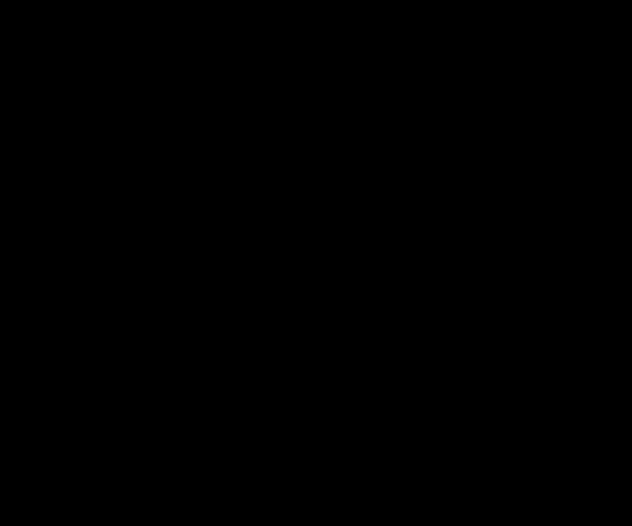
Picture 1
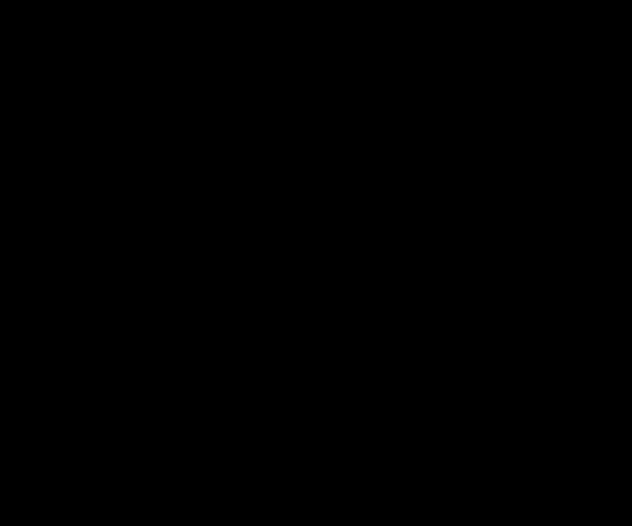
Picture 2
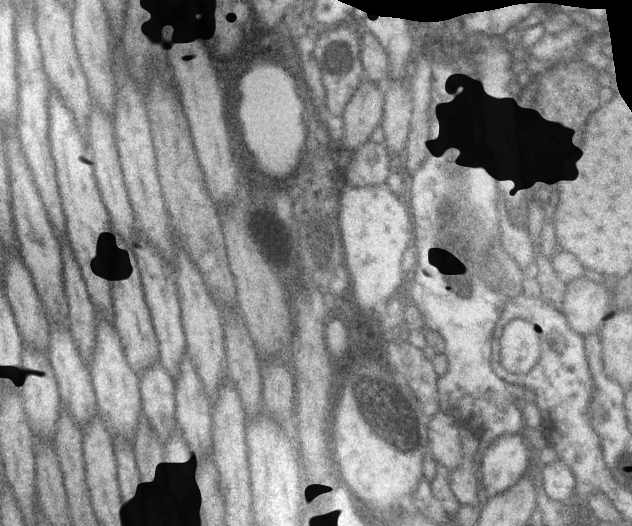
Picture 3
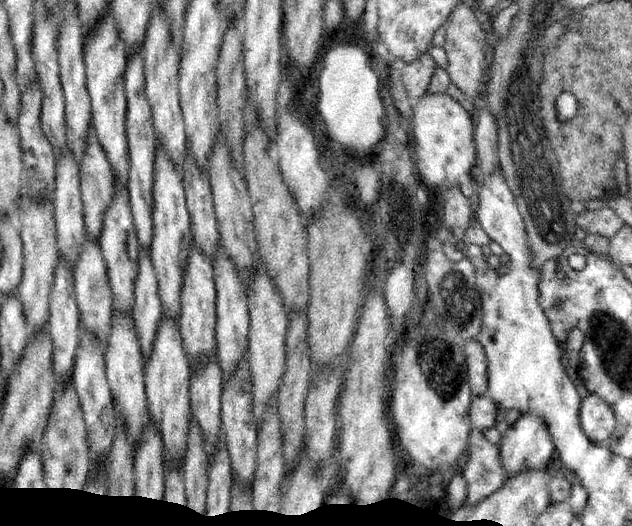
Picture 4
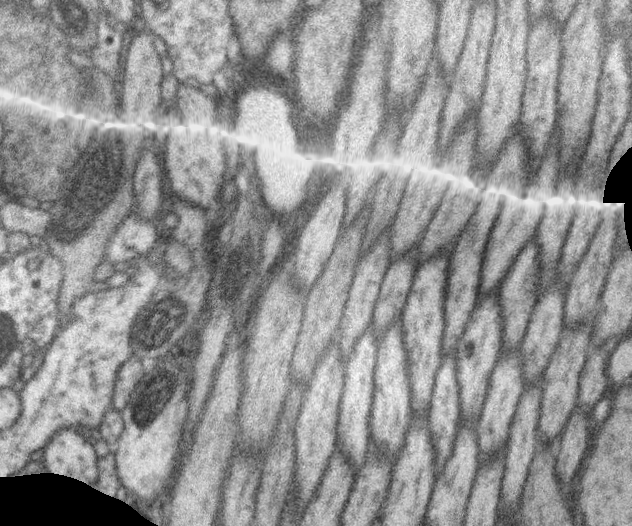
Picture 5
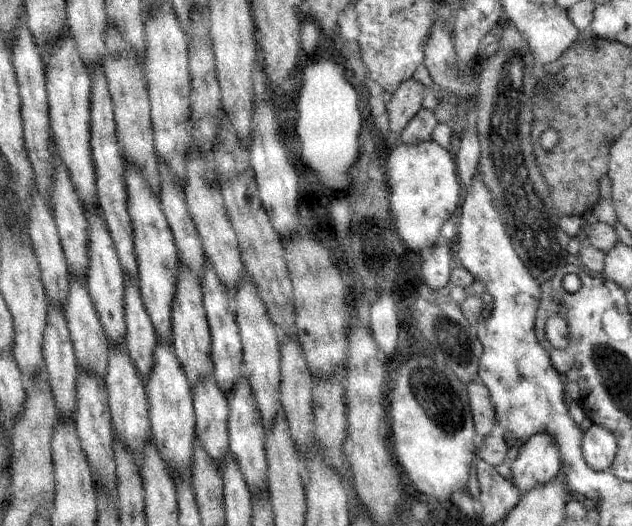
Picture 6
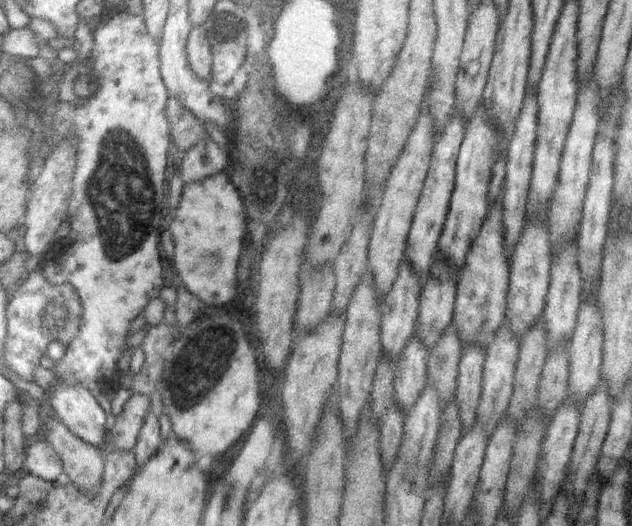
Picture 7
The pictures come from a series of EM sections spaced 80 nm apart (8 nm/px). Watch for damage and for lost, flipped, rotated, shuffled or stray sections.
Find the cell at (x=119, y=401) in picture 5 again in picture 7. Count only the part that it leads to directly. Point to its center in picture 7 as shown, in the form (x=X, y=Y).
(x=125, y=430)

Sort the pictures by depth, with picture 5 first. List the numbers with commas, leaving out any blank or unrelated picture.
5, 4, 6, 3, 7

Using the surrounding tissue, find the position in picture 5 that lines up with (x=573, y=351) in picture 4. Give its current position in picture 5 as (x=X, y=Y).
(x=22, y=355)

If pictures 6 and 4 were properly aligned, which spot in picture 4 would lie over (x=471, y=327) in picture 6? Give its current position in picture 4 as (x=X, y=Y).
(x=483, y=290)

